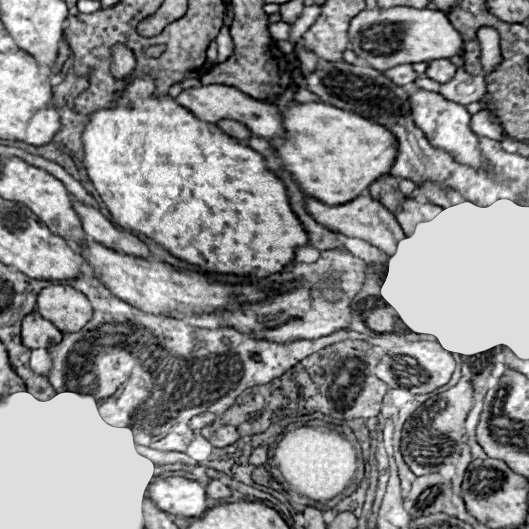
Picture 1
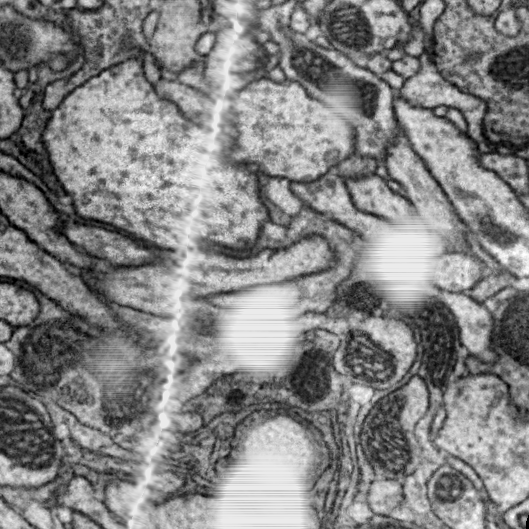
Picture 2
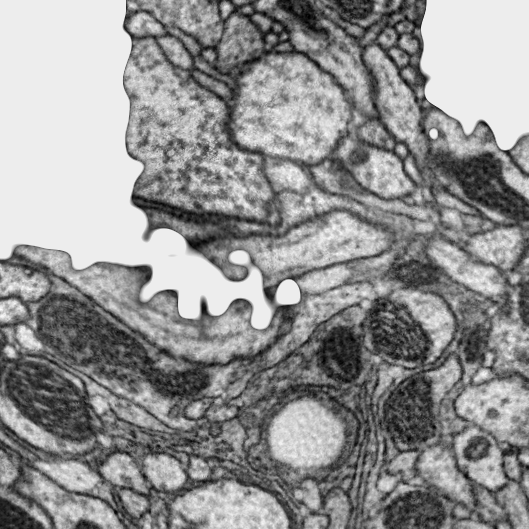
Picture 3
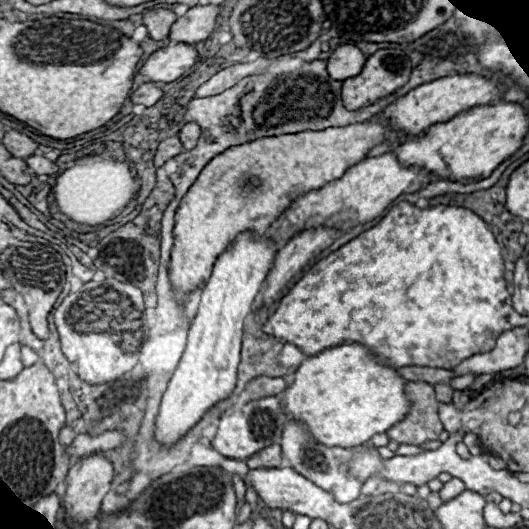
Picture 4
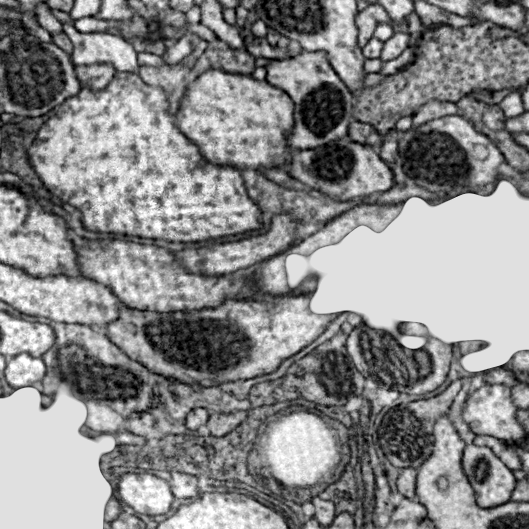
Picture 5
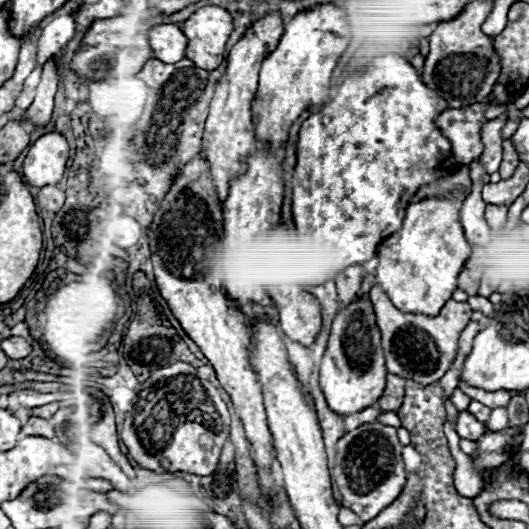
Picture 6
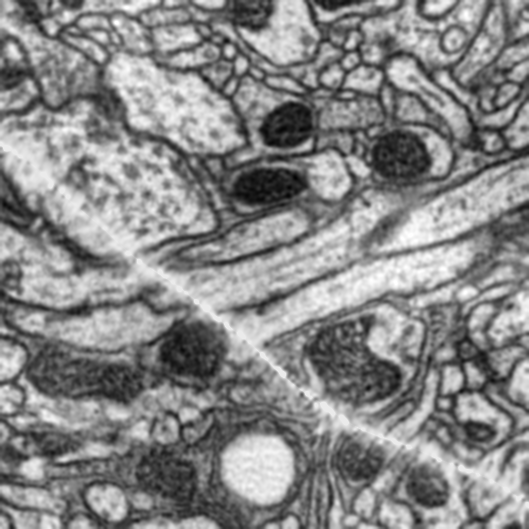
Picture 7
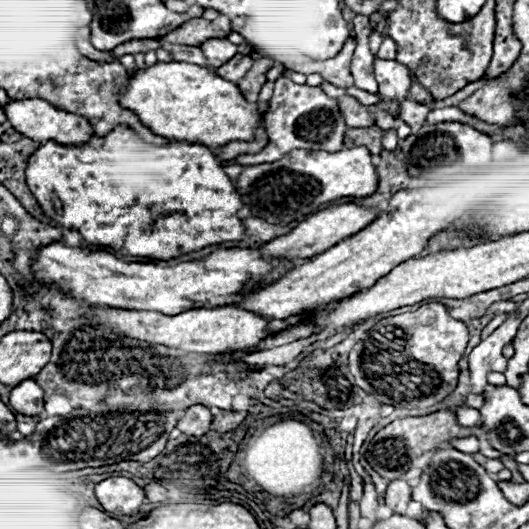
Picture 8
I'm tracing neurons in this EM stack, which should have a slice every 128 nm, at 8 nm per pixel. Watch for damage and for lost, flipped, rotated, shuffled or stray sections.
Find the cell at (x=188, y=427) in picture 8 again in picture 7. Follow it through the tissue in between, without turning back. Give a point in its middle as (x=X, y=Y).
(x=164, y=432)

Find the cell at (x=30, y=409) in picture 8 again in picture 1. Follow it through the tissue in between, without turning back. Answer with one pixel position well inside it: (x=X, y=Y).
(x=37, y=333)

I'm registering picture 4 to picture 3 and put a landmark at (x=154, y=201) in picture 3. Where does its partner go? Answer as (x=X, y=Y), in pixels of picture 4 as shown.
(x=345, y=244)

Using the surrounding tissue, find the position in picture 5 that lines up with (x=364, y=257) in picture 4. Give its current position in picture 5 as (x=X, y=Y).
(x=146, y=216)

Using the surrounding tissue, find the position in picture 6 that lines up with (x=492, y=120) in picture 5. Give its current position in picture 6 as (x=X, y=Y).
(x=394, y=526)

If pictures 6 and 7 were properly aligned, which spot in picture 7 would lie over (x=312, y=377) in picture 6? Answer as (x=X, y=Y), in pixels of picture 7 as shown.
(x=327, y=221)

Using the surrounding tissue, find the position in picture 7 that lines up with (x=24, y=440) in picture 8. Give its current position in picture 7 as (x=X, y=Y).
(x=2, y=440)

